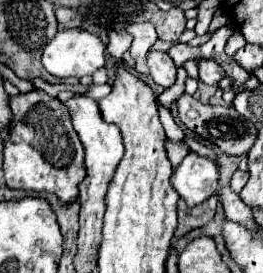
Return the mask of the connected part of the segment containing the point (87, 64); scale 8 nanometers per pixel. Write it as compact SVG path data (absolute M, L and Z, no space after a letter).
M65 29L47 43L41 65L55 77L93 75L105 65L105 45L85 29Z

